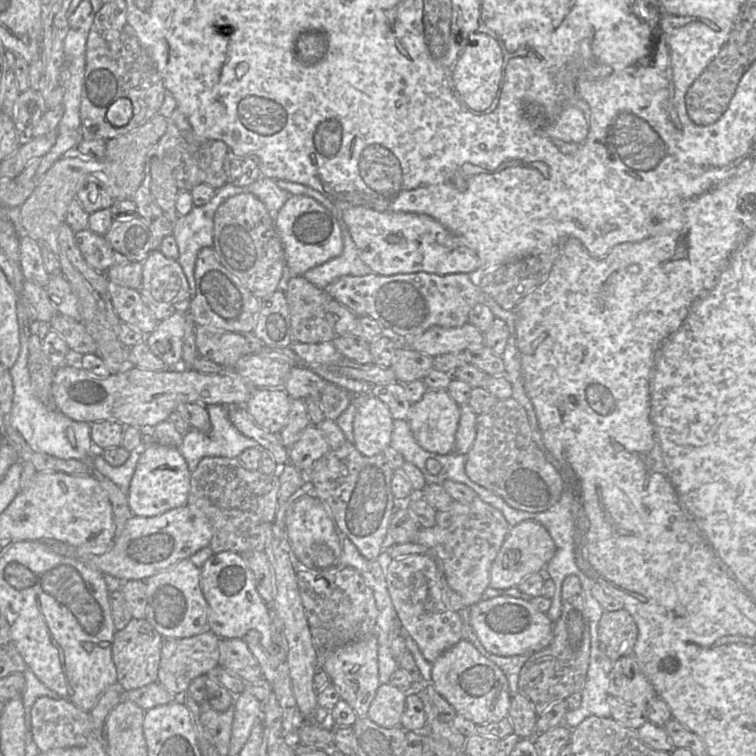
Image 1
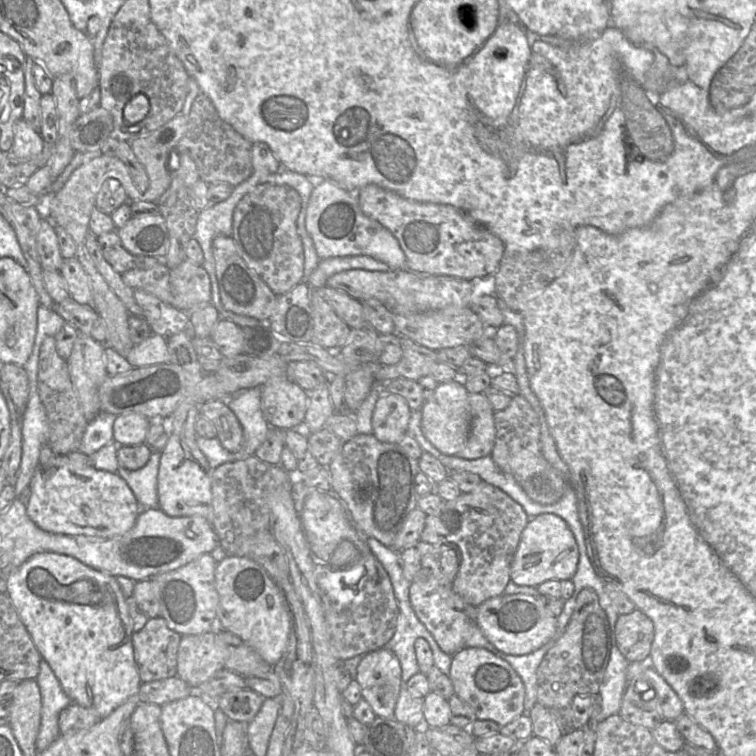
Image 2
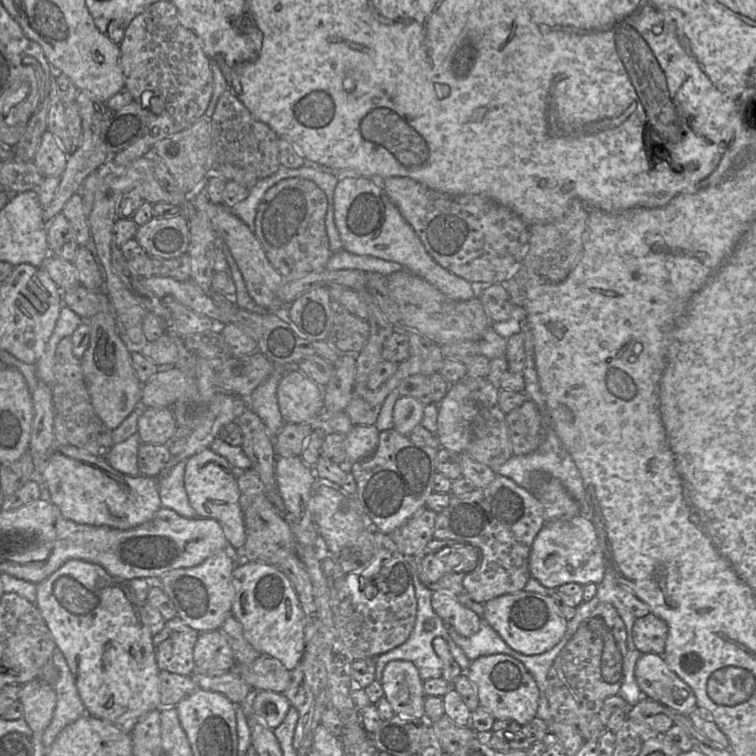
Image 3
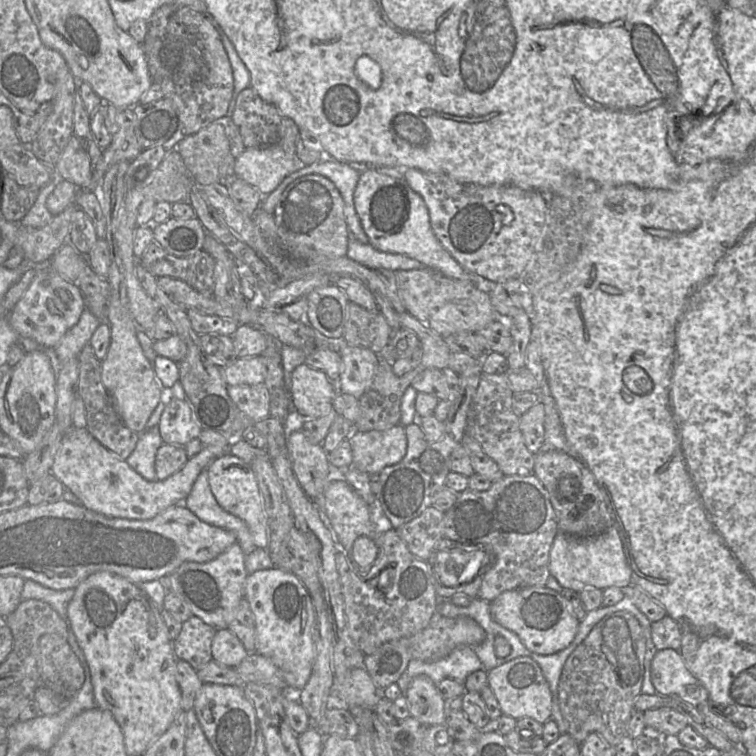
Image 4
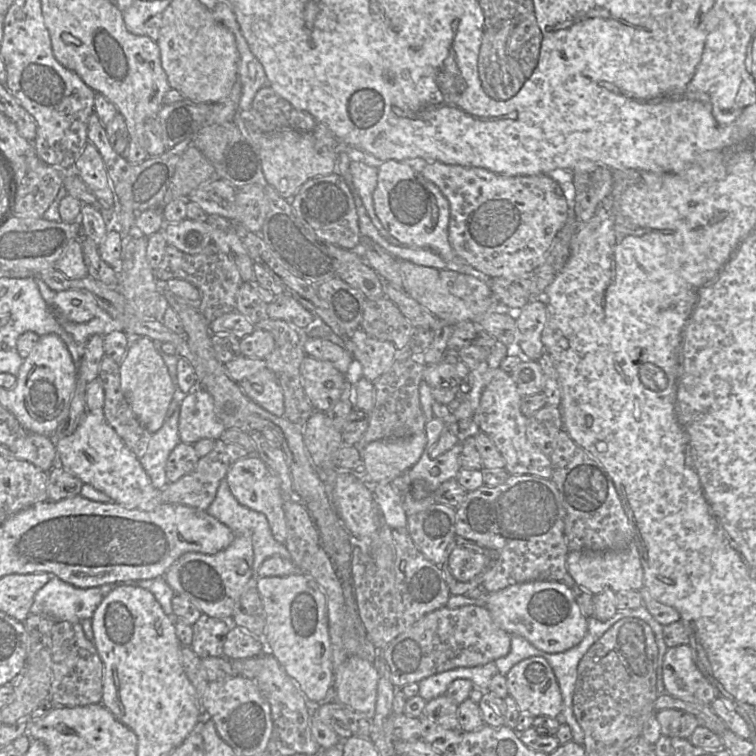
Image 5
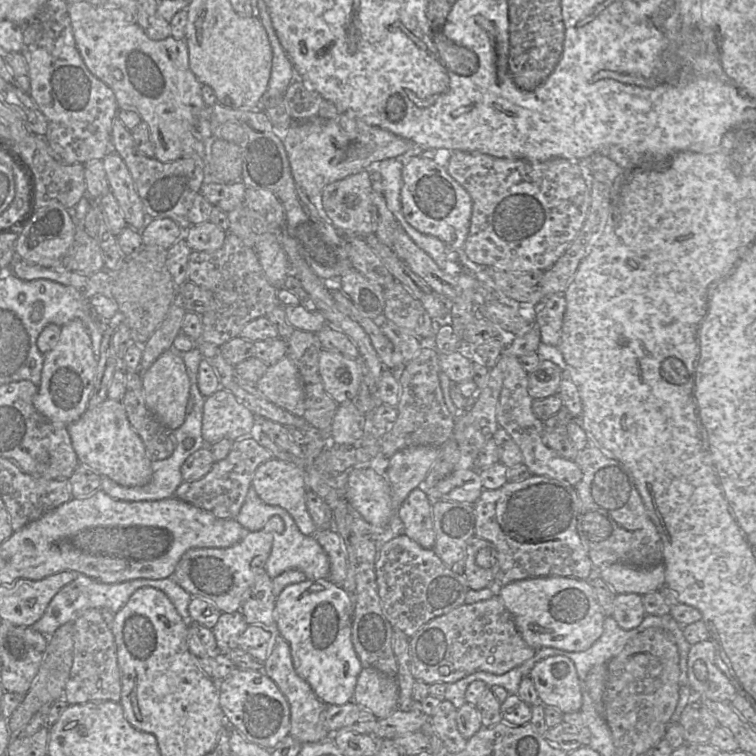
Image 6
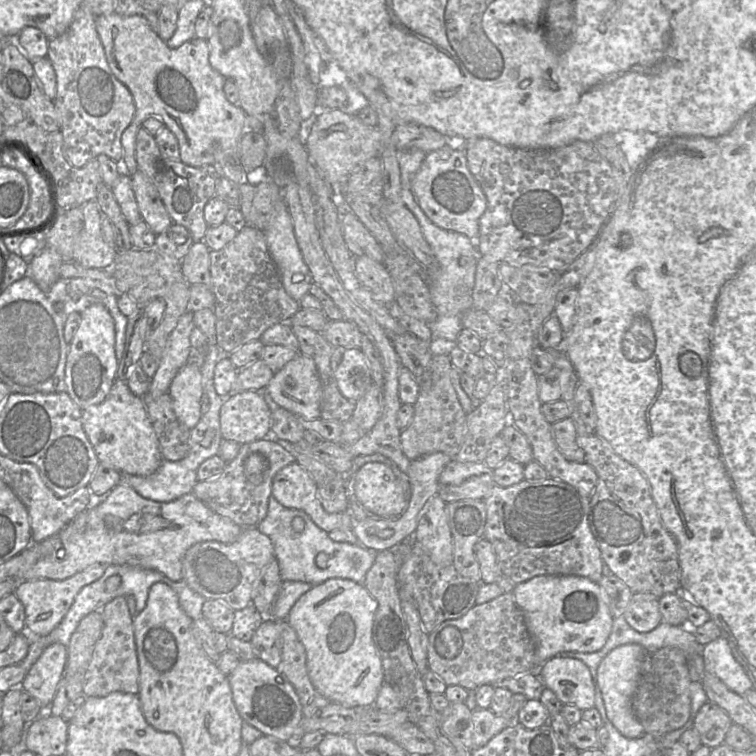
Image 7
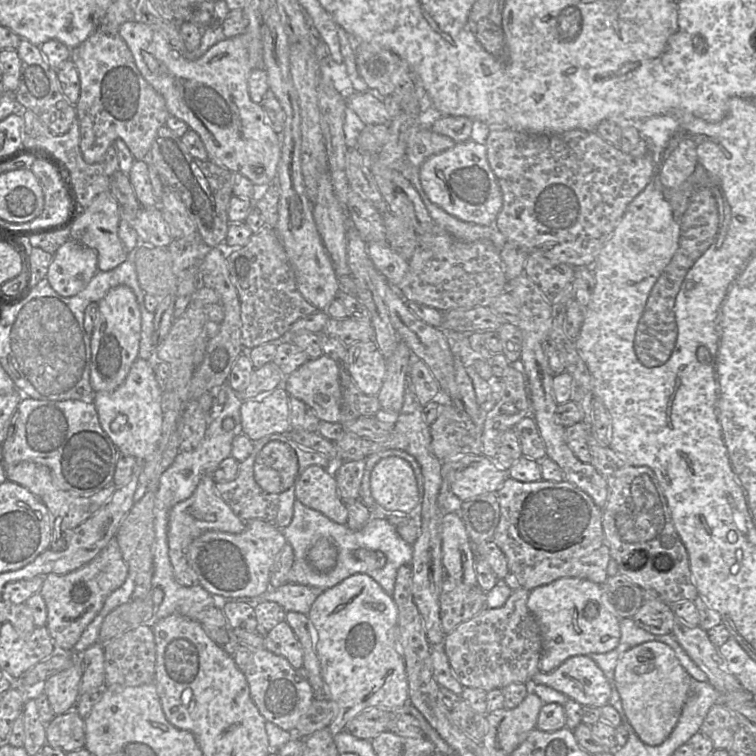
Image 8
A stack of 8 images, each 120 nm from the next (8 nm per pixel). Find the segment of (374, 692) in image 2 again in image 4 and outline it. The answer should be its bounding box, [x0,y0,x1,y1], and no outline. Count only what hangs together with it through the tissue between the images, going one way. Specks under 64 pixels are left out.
[402,675,445,726]

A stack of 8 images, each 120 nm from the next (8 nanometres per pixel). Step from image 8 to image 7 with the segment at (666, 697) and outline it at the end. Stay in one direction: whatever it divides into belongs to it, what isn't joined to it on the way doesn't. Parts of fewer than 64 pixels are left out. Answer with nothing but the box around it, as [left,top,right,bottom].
[596,644,647,738]

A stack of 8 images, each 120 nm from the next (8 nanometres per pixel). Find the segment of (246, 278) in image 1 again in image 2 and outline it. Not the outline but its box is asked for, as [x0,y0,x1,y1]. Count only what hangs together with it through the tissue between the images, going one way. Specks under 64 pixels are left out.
[231,185,304,296]

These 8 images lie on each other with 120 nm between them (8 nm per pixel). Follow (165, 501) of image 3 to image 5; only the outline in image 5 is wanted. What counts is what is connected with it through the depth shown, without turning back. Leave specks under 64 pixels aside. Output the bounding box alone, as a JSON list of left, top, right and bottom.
[206,480,290,579]

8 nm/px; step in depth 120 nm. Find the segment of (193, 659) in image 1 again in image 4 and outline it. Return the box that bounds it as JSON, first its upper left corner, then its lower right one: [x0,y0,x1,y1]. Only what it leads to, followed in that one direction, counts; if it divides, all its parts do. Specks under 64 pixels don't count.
[211,629,249,668]

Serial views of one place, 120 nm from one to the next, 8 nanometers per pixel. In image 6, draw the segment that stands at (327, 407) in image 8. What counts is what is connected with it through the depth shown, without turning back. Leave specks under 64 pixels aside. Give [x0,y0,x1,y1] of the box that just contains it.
[255,357,305,417]

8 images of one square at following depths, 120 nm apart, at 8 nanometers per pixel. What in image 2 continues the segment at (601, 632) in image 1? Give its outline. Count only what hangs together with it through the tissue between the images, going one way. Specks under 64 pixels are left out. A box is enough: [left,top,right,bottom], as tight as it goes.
[614,609,654,662]

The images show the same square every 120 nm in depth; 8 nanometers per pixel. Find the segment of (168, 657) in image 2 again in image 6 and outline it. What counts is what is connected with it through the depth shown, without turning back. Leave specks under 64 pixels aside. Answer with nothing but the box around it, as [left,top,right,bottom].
[211,612,248,655]

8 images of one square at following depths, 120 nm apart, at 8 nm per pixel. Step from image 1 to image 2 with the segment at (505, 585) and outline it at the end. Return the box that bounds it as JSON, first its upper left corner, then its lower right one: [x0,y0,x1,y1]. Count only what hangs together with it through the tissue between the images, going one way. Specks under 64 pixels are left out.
[510,513,580,587]

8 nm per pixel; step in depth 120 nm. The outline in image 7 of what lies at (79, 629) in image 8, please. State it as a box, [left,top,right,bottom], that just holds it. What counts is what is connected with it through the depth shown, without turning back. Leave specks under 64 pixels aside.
[13,564,108,635]

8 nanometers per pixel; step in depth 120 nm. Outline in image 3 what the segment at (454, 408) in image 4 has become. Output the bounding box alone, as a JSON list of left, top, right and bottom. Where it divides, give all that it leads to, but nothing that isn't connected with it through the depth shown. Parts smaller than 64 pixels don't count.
[350,429,443,534]

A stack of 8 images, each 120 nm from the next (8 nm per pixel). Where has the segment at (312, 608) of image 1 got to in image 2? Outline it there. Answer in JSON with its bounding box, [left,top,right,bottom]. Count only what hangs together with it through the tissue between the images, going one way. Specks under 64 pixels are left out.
[316,553,399,660]

